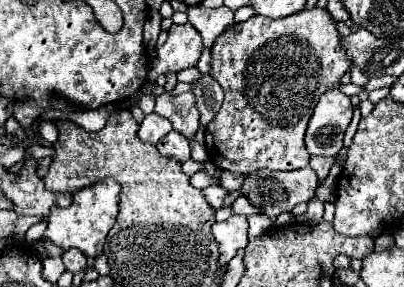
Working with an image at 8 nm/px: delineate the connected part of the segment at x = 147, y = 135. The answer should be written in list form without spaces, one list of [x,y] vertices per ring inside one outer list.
[[[150,113],[144,117],[144,121],[140,123],[140,131],[138,131],[138,137],[142,141],[148,141],[148,143],[158,143],[166,133],[172,131],[172,123],[156,113]]]

